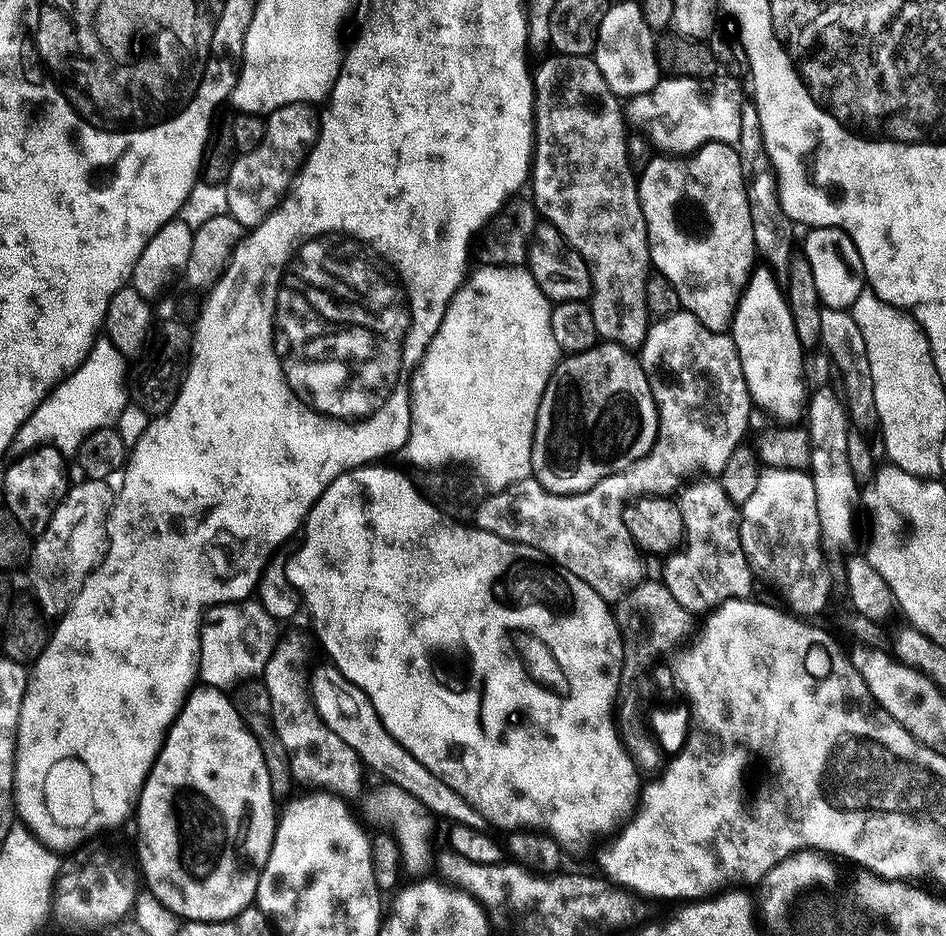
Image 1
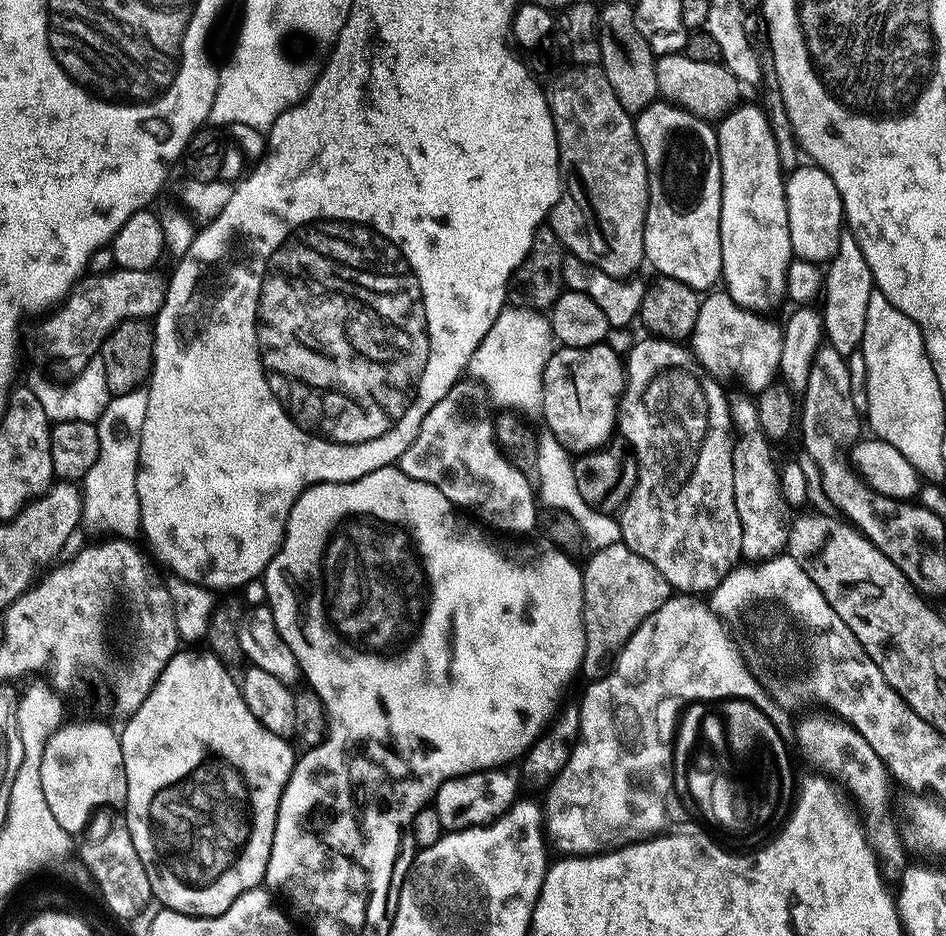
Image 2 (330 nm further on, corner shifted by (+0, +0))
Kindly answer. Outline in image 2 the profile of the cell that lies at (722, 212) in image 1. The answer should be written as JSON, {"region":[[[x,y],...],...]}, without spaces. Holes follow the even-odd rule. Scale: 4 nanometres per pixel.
{"region":[[[654,102],[635,117],[638,142],[646,158],[648,171],[648,209],[644,223],[644,254],[647,263],[653,264],[659,275],[669,276],[678,282],[686,282],[686,286],[697,290],[712,290],[717,287],[722,276],[722,238],[720,237],[720,215],[722,214],[722,174],[720,173],[720,147],[716,144],[715,127],[707,119],[700,119],[694,113],[681,108],[676,103]]]}

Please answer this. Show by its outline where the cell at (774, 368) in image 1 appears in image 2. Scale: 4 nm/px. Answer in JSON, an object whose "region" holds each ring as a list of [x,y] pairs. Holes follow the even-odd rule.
{"region":[[[741,103],[739,106],[733,107],[725,114],[719,117],[718,123],[715,125],[716,144],[720,147],[720,173],[722,174],[722,214],[720,215],[720,237],[722,238],[722,284],[726,289],[728,297],[738,306],[748,308],[752,312],[761,314],[767,313],[768,308],[772,308],[781,299],[785,299],[788,287],[786,286],[786,274],[790,262],[794,259],[790,240],[790,226],[787,222],[787,198],[784,193],[784,184],[786,173],[784,167],[780,165],[777,159],[778,142],[774,140],[774,130],[768,121],[768,114],[763,107],[752,104]]]}

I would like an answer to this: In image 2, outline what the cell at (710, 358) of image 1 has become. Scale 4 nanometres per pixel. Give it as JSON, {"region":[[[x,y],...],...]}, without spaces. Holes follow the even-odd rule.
{"region":[[[712,290],[701,299],[698,322],[690,337],[690,351],[703,368],[725,368],[737,372],[751,393],[759,394],[772,387],[782,362],[783,327],[771,320],[771,315],[752,312],[738,306],[727,291]]]}

